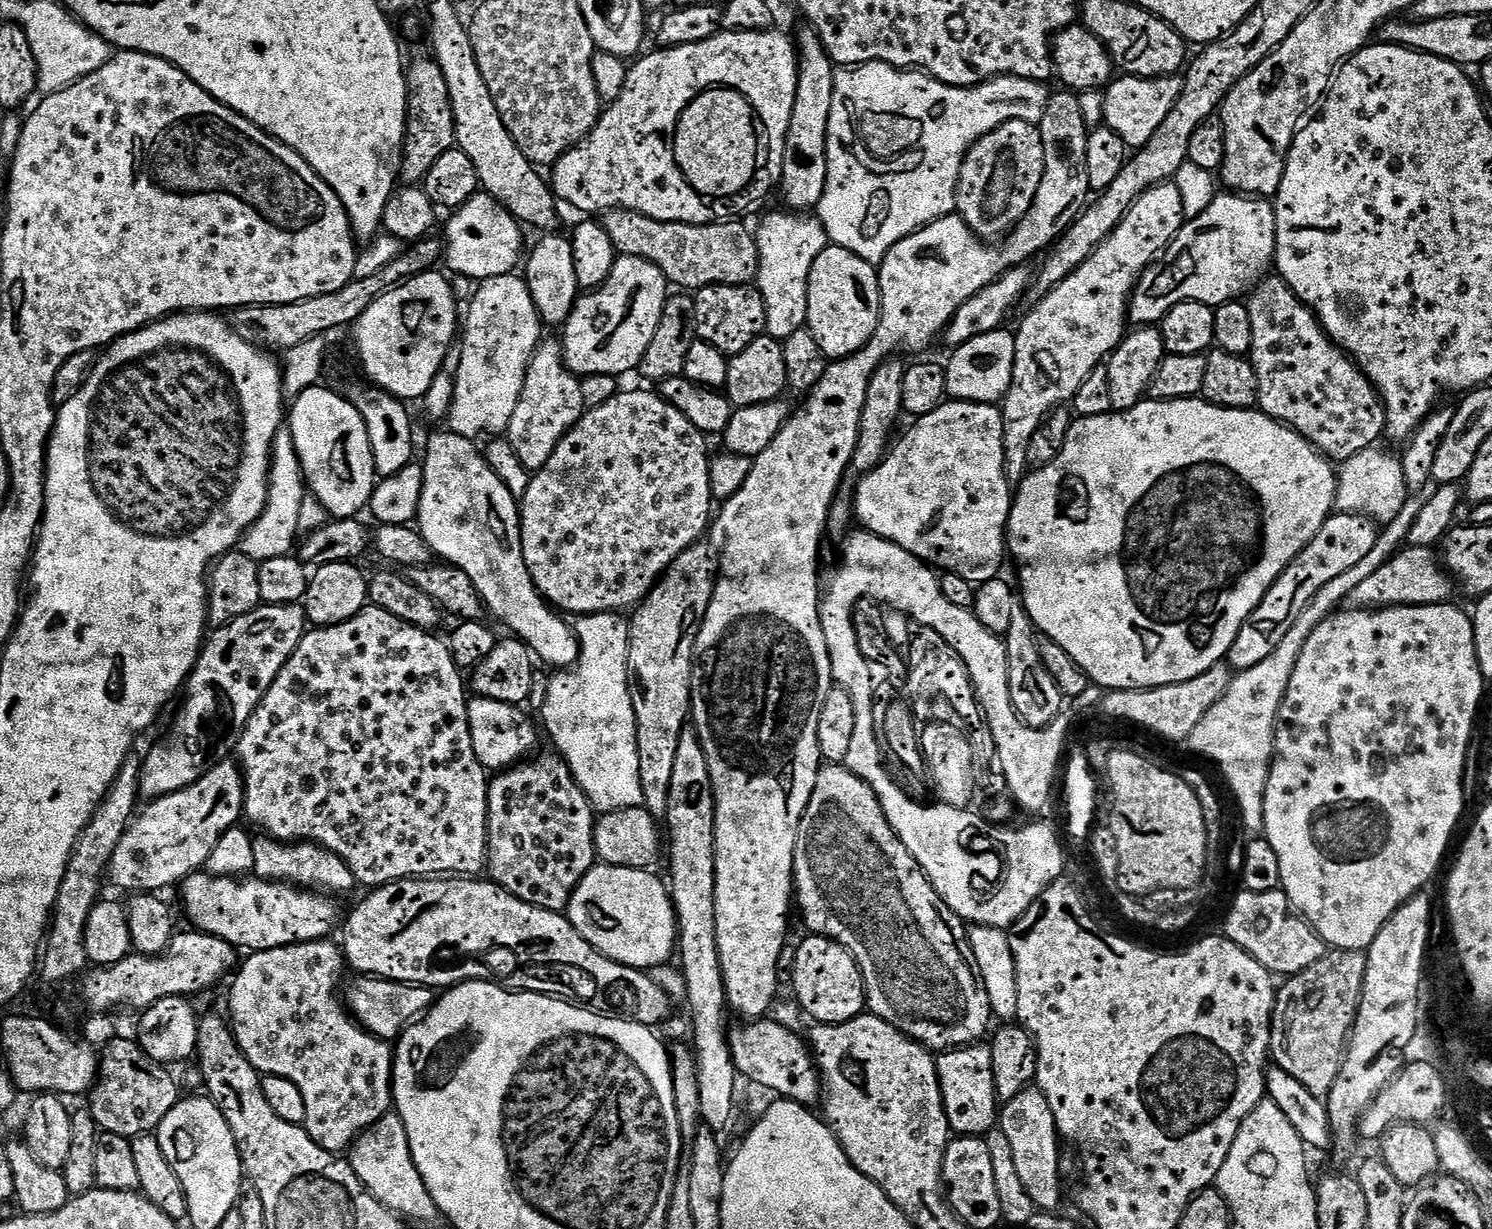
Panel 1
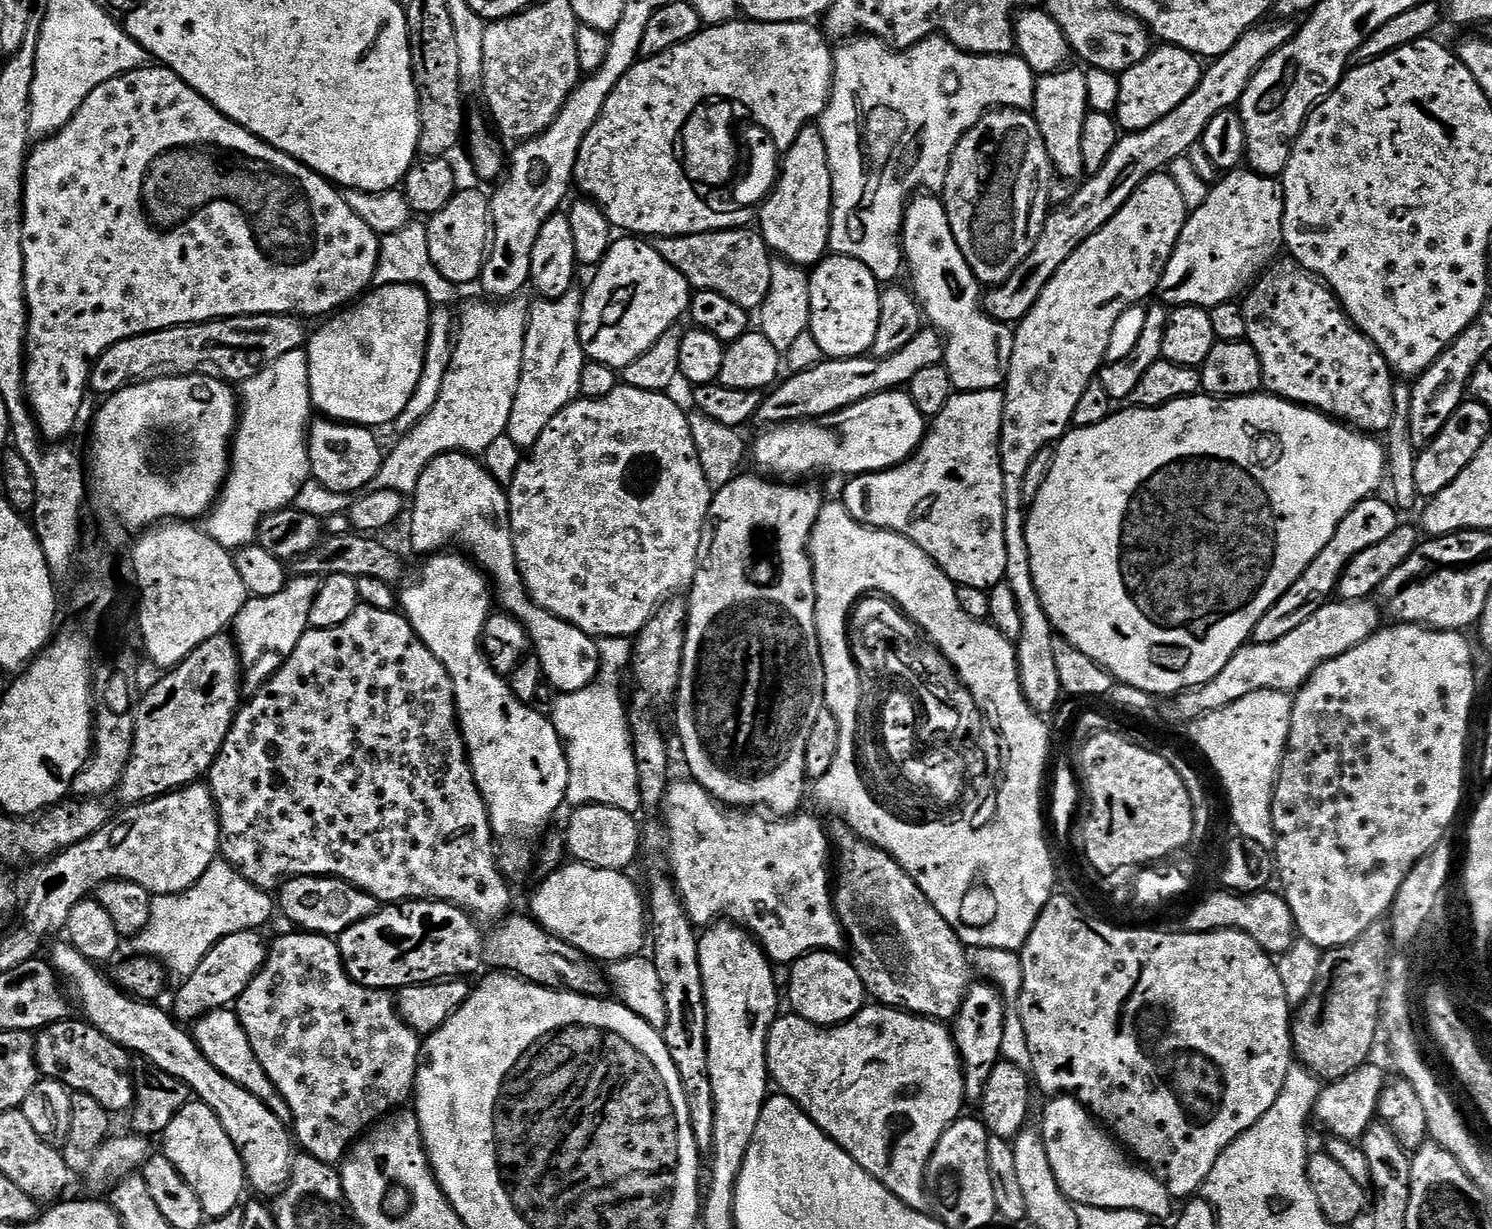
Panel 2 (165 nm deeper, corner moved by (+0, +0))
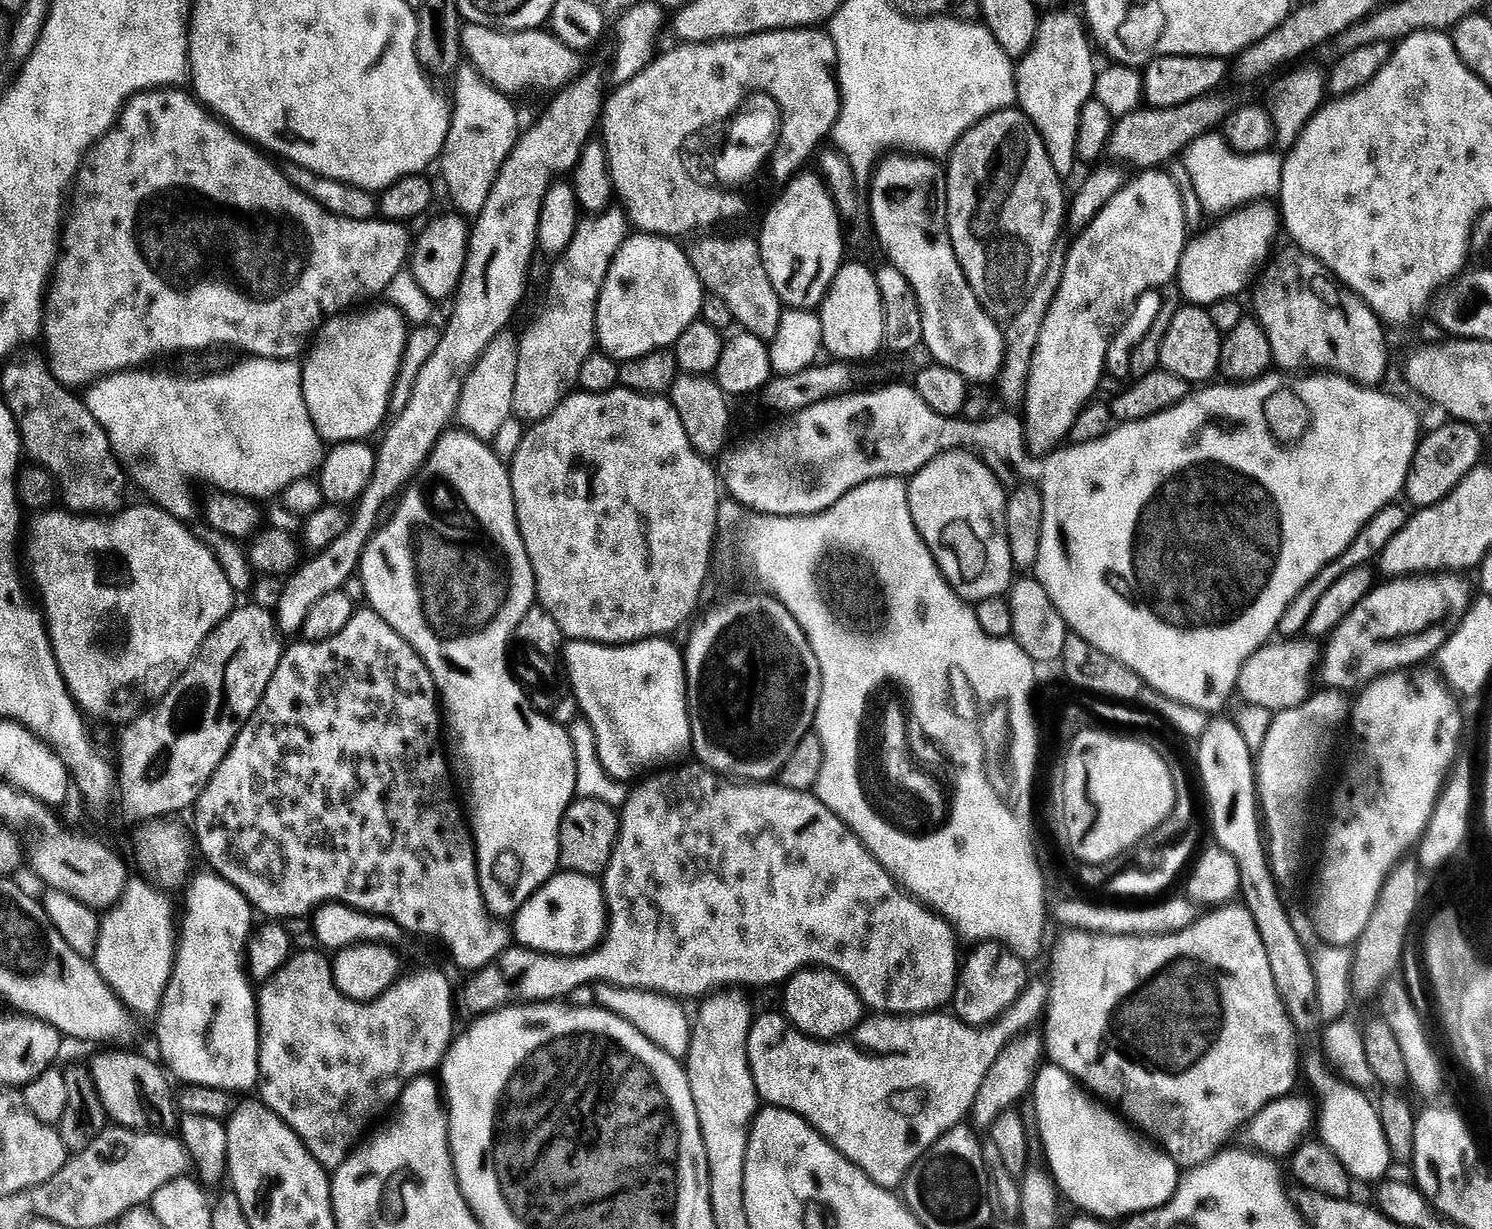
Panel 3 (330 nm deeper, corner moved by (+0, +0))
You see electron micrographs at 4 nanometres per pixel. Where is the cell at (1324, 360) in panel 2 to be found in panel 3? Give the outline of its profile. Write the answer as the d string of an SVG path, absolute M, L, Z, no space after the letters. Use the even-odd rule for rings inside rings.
M1291 251L1282 253L1280 257L1277 255L1259 273L1255 285L1256 297L1252 300L1251 311L1262 330L1266 330L1266 338L1270 338L1273 365L1284 374L1292 374L1297 370L1323 370L1328 374L1344 376L1356 384L1383 385L1384 375L1388 372L1385 325L1376 317L1374 310L1366 306L1364 299L1355 296L1345 284L1341 284L1325 264L1305 252Z

